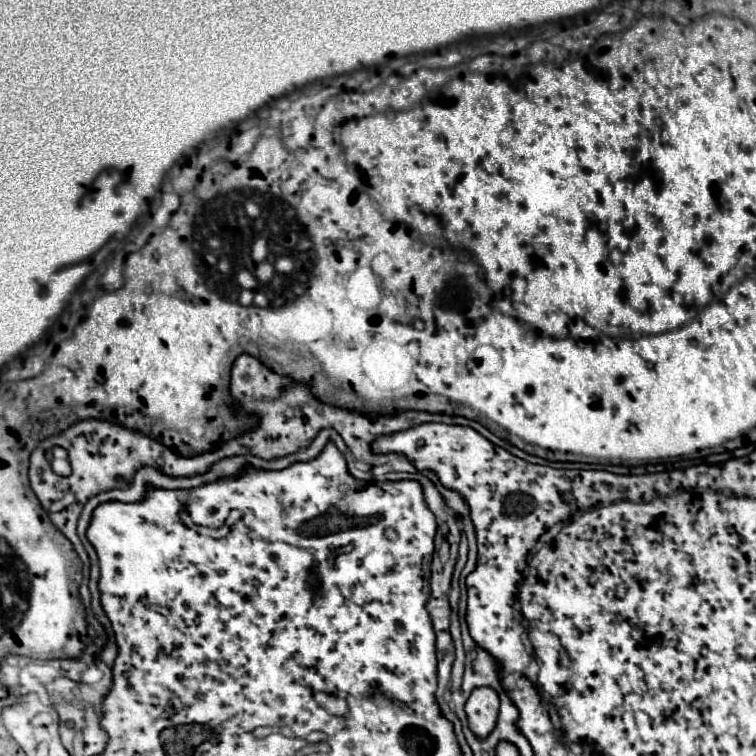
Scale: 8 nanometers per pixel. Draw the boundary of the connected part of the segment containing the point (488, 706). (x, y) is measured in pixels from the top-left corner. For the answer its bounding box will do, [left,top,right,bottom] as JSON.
[464,688,498,740]

